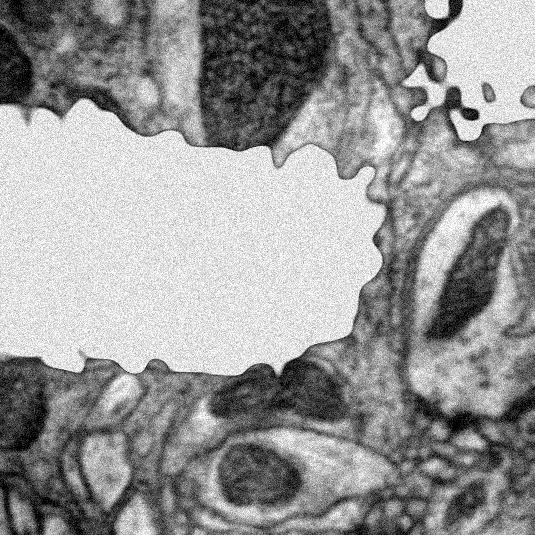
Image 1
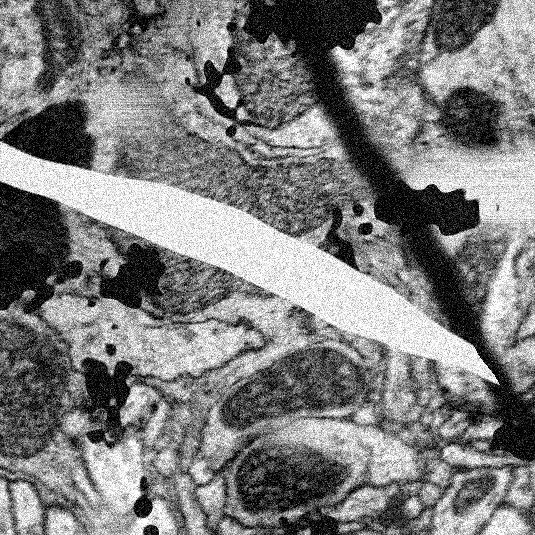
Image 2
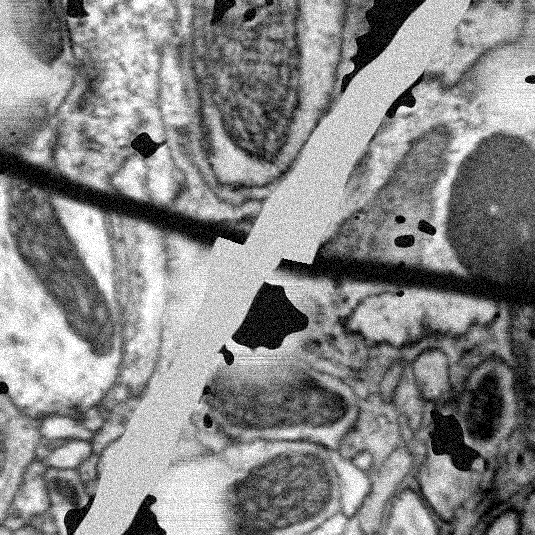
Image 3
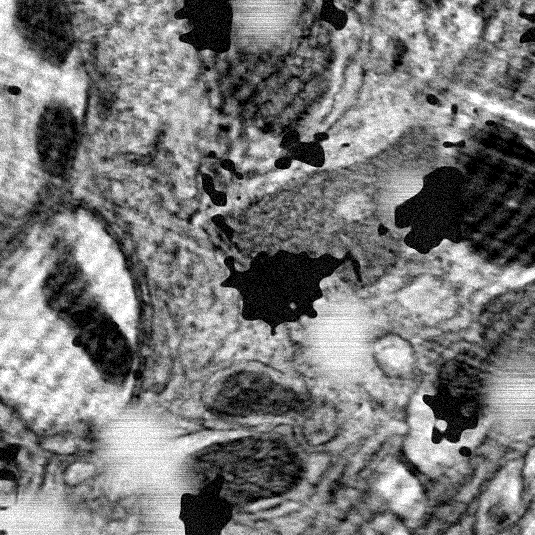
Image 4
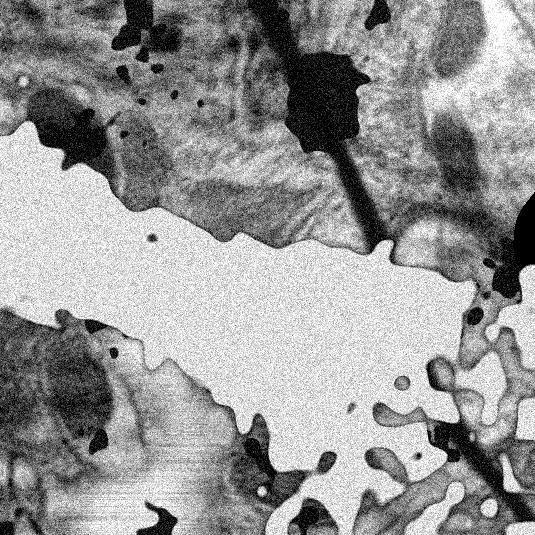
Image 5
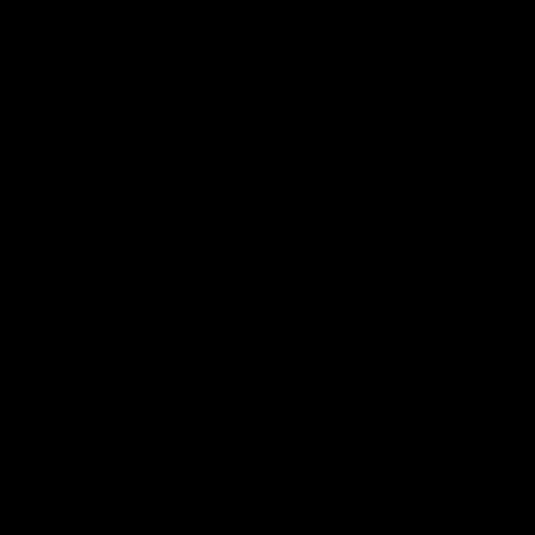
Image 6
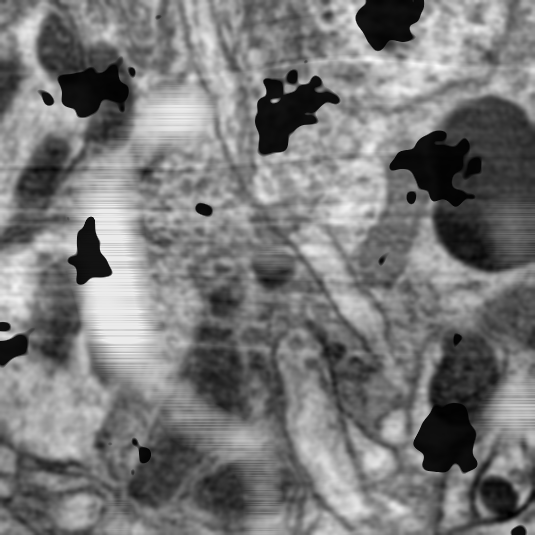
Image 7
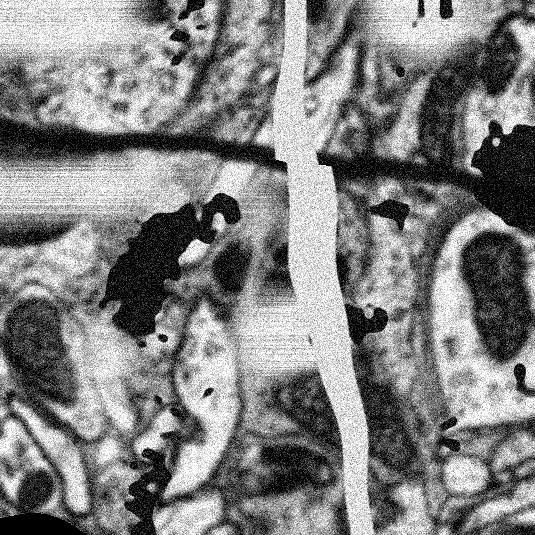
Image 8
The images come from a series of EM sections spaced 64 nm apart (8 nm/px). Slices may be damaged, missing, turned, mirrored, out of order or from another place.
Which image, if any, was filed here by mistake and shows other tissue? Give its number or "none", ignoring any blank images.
none

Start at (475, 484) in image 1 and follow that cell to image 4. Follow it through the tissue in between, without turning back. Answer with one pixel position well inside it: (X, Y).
(89, 534)

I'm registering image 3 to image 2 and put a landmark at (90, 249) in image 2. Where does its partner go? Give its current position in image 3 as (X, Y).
(440, 248)

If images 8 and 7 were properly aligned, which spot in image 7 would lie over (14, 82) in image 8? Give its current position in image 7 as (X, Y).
(518, 34)

